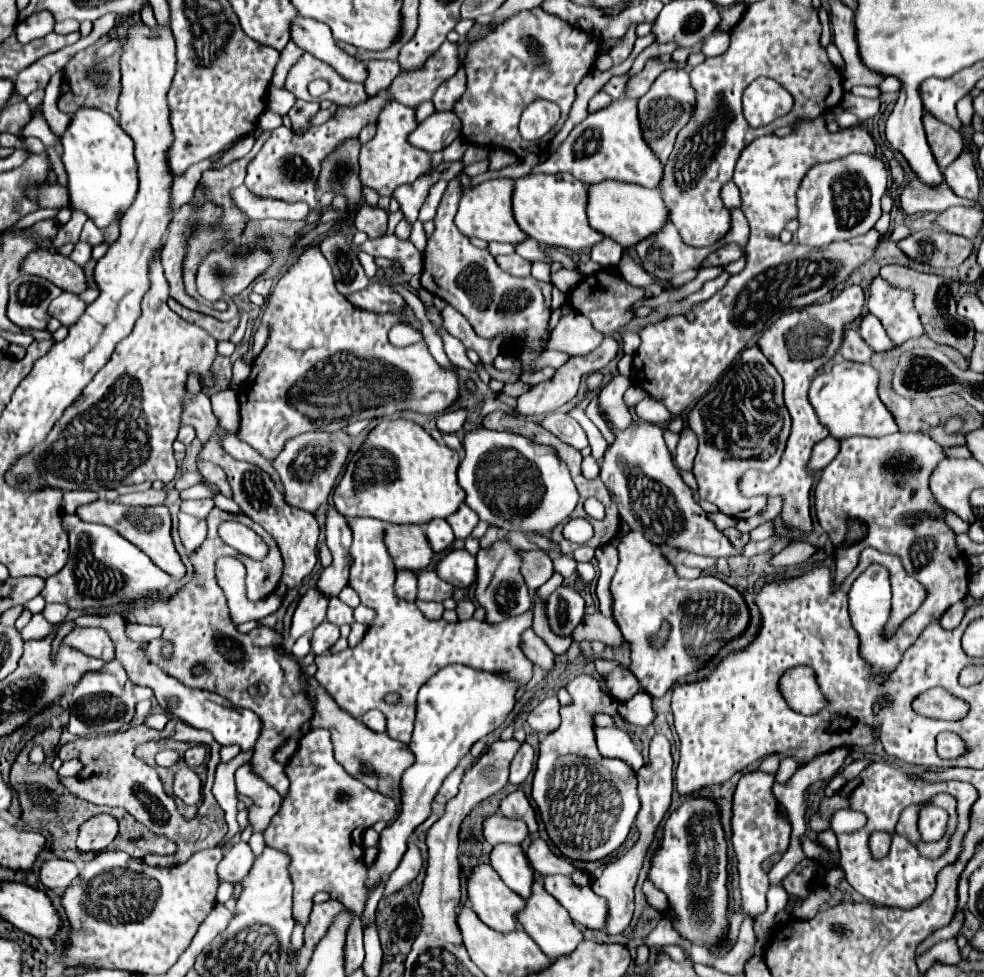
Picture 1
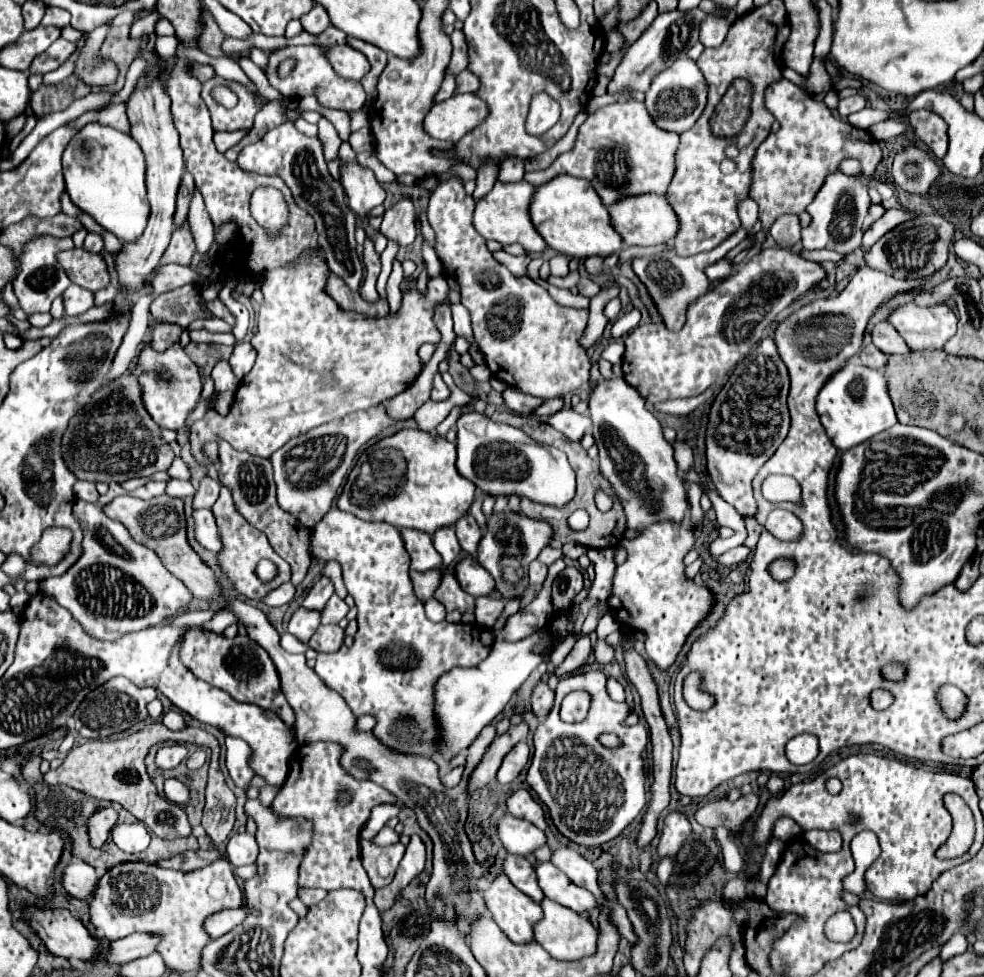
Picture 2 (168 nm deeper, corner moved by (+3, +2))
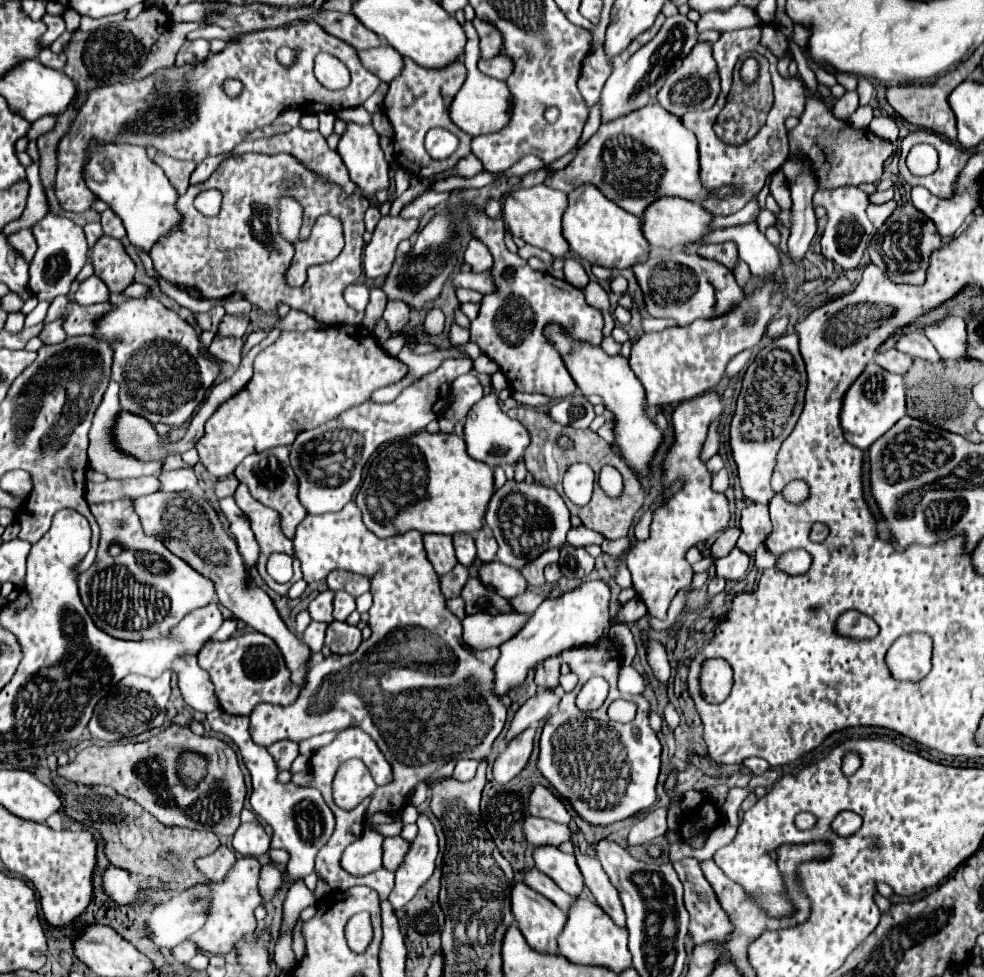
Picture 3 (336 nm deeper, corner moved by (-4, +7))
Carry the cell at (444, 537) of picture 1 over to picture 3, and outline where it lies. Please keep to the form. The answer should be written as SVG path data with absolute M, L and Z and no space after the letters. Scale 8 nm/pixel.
M456 534L454 538L454 548L456 548L456 558L460 564L470 566L476 558L476 544L472 534Z

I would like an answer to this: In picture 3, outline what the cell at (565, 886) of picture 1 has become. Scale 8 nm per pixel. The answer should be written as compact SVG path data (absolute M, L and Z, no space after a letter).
M536 846L532 856L536 868L550 876L564 892L574 896L582 892L584 882L574 854L564 854L558 846Z

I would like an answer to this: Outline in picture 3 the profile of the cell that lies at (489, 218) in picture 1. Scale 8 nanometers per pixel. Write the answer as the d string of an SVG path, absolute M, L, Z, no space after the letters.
M540 184L540 186L532 186L532 188L522 188L514 194L510 194L504 204L504 218L514 236L522 238L526 244L532 244L540 250L550 252L554 258L564 258L570 252L568 242L562 236L564 208L568 208L568 196L560 190L552 190L544 184Z

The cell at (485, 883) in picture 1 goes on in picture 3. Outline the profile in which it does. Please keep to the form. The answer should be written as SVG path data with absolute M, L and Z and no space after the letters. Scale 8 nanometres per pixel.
M518 882L512 888L512 914L530 948L542 954L558 954L558 936L568 920L564 910Z

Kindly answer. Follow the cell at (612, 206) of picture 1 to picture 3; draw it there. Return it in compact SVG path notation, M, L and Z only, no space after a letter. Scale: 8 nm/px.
M664 196L664 198L656 200L652 206L648 206L642 220L644 220L642 230L644 230L644 236L648 238L648 242L652 246L672 250L672 248L680 248L680 246L688 246L688 244L704 240L712 232L710 224L712 224L714 216L712 216L712 212L704 212L704 208L700 208L700 204L696 204L696 202Z

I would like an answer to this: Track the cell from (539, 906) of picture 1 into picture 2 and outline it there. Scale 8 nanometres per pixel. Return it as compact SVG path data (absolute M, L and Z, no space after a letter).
M547 897L539 905L543 909L543 919L537 925L533 925L533 933L535 933L535 941L547 953L551 953L551 957L561 959L561 961L575 961L575 959L583 959L595 953L599 931L583 915L577 915L575 911L565 909L563 905L557 905L555 901L549 901Z

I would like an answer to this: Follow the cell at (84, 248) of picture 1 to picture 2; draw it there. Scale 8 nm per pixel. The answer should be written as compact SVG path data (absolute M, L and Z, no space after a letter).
M89 233L83 241L83 249L89 249L91 253L99 253L103 249L103 239L97 233Z

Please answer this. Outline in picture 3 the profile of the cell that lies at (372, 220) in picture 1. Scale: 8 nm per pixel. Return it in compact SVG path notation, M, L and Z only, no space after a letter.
M346 122L346 132L340 136L336 150L342 156L350 178L358 184L364 196L374 198L378 190L386 190L390 186L388 162L372 124L362 126Z

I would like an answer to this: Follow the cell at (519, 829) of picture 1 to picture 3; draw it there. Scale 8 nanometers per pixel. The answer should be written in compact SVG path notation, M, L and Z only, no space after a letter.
M526 818L524 822L524 834L526 840L534 846L542 846L542 844L562 844L566 840L570 840L572 832L566 824L558 824L552 820L544 820L544 818Z

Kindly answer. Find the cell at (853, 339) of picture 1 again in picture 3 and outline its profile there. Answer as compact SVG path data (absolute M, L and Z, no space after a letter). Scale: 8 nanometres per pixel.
M886 350L886 352L878 352L876 354L876 364L880 364L882 368L886 368L888 372L894 374L904 374L908 372L908 368L912 368L912 358L900 350Z

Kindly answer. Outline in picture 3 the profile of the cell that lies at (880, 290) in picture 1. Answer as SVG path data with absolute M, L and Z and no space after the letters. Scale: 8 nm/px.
M948 316L944 322L936 326L926 326L928 340L934 344L934 348L940 352L944 360L960 360L968 358L966 354L966 324L958 316Z

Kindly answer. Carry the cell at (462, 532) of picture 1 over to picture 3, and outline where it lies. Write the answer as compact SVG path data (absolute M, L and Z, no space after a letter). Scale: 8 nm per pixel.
M484 526L478 534L474 534L474 538L476 538L476 548L478 548L478 558L482 562L494 562L496 552L498 552L498 544L492 536L492 530L488 526Z

